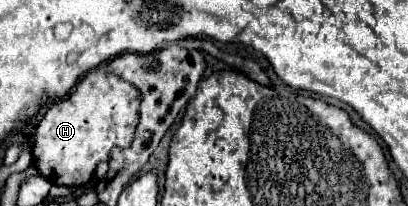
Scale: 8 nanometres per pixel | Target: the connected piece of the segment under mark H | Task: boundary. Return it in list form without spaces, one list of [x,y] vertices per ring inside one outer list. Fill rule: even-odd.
[[[103,67],[85,73],[71,93],[57,103],[41,119],[31,149],[37,171],[53,185],[83,187],[91,181],[95,167],[111,159],[111,149],[127,149],[137,127],[141,93],[135,85],[121,81]]]

